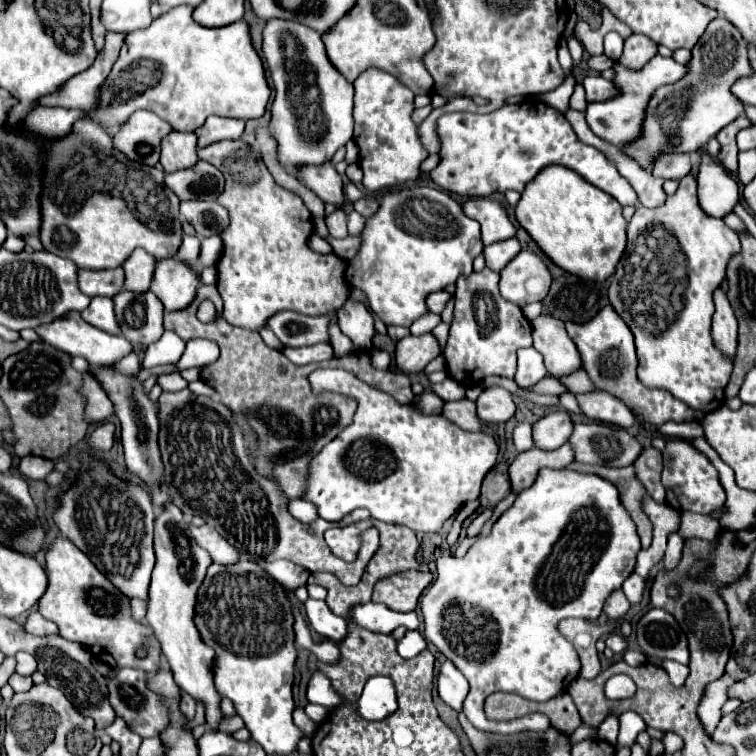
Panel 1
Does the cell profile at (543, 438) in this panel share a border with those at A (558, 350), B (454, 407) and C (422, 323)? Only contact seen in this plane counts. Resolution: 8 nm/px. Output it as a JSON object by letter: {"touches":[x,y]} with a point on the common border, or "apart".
{"A":"apart","B":"apart","C":"apart"}

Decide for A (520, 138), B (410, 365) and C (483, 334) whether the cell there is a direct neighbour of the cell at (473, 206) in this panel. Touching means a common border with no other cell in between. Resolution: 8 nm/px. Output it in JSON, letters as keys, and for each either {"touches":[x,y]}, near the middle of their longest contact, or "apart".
{"A":{"touches":[479,196]},"B":"apart","C":"apart"}

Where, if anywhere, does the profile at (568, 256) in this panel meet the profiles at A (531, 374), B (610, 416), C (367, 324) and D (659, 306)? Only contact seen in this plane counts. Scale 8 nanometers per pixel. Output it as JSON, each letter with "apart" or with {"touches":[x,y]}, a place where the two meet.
{"A":"apart","B":"apart","C":"apart","D":{"touches":[623,251]}}

